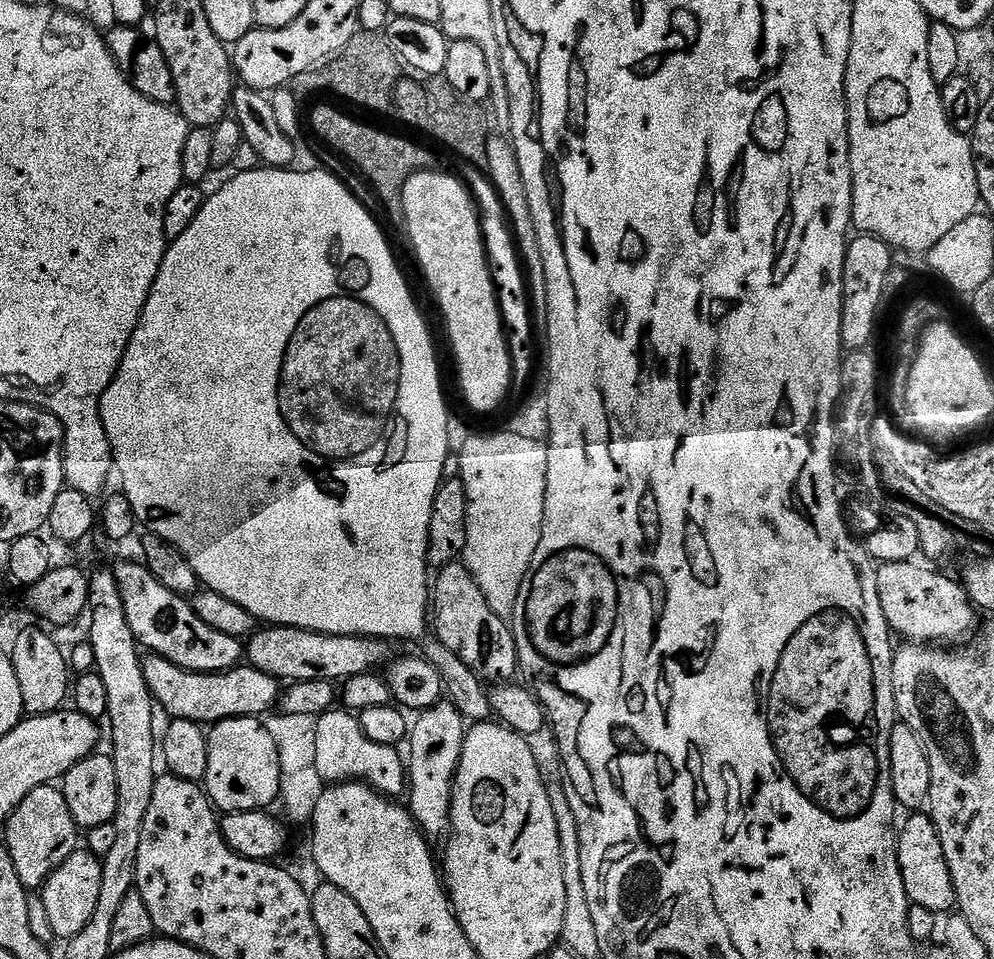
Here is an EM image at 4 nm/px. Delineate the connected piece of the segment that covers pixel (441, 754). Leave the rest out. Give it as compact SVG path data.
M441 700L423 711L413 723L410 732L410 811L425 836L443 837L449 831L452 818L452 784L462 758L467 725L464 716L450 700Z

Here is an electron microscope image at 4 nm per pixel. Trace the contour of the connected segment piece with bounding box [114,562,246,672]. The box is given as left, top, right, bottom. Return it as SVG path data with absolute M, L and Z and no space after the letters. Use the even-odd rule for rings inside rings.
M143 563L115 565L114 571L122 590L122 604L126 606L126 620L141 649L166 658L187 672L226 672L245 659L246 648L241 641L206 626L194 614L191 603L174 594L174 590L166 590Z

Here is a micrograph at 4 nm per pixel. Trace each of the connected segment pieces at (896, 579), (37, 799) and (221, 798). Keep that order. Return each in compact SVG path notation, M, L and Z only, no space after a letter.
M894 562L877 567L876 598L882 602L882 614L886 614L889 629L897 637L905 636L905 641L921 646L963 645L977 627L977 609L968 599L963 583L956 581L955 584L950 577L940 573L943 571L923 566L928 567L920 562Z
M55 783L43 784L30 794L12 812L6 821L8 833L3 843L10 858L14 858L14 870L18 870L18 878L22 878L22 886L29 890L43 889L45 882L78 850L82 840L81 829L76 827L74 814L70 814L70 806L66 806L63 791Z
M247 716L219 720L207 733L210 762L202 781L213 808L224 814L262 812L281 799L282 766L278 746L263 719Z

